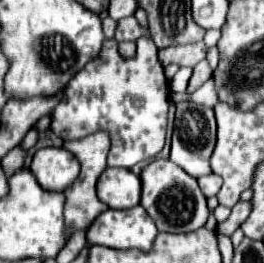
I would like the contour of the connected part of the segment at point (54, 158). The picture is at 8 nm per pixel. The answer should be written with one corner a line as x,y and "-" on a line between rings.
45,147
33,155
31,173
43,189
61,191
79,175
79,161
63,147

